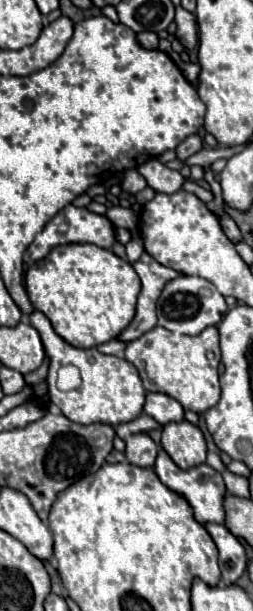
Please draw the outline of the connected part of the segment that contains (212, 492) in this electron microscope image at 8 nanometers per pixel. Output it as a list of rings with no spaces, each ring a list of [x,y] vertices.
[[[159,449],[159,455],[157,455],[157,461],[155,461],[153,469],[159,475],[159,479],[171,491],[183,495],[191,503],[191,507],[195,511],[195,519],[201,525],[205,525],[205,523],[225,523],[225,507],[223,507],[223,503],[225,503],[227,489],[225,489],[225,483],[223,483],[223,477],[221,477],[219,471],[215,471],[213,467],[209,467],[207,463],[191,467],[191,469],[181,469],[181,467],[177,467],[171,461],[171,457],[163,449]]]

